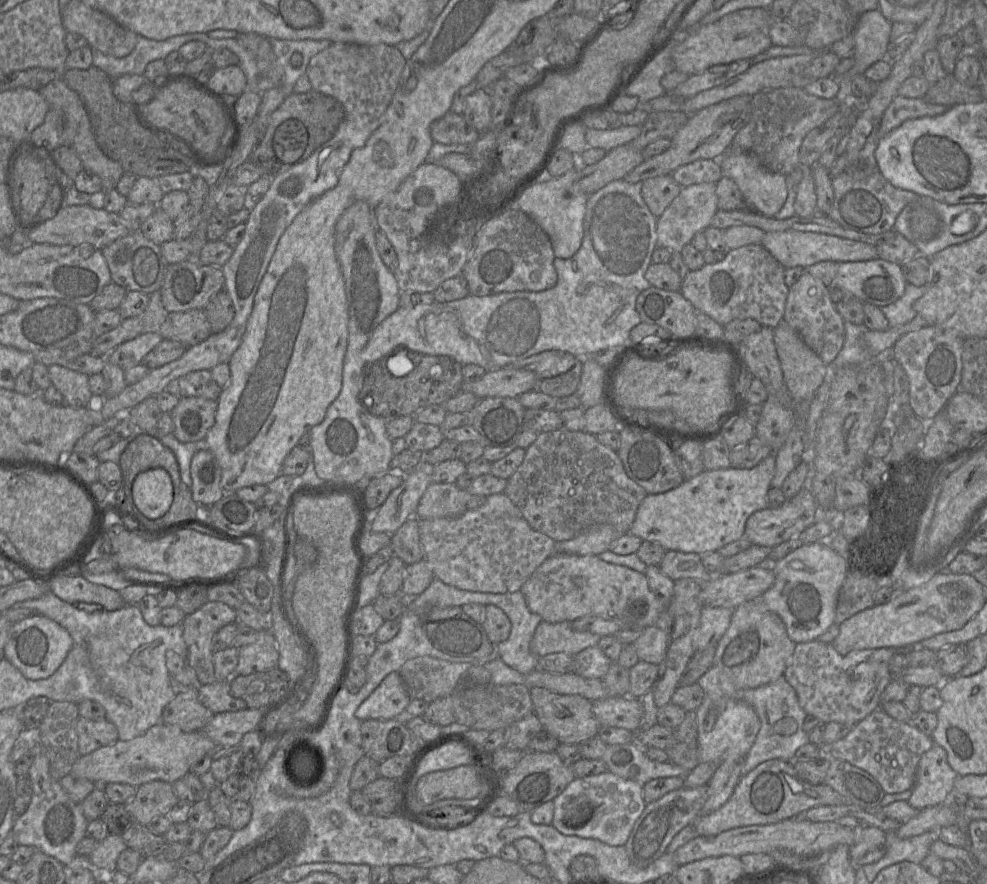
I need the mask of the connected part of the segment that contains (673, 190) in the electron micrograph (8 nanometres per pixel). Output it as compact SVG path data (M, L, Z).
M665 175L645 180L641 195L650 212L659 218L680 194L681 189L671 175Z

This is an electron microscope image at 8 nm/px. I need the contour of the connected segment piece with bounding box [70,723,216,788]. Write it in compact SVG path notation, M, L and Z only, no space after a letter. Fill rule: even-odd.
M160 723L133 740L118 740L80 756L73 764L70 774L94 782L97 788L102 788L107 783L138 787L154 780L174 784L190 771L195 762L206 754L212 754L215 749L214 742L202 730L185 733L177 727Z

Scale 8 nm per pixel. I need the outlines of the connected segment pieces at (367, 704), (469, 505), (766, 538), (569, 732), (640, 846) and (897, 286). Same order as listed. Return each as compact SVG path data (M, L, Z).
M399 672L388 674L379 686L360 704L355 716L360 720L390 720L405 715L411 697Z
M432 482L419 501L415 517L418 520L460 518L482 506L486 498L473 495L453 483Z
M809 481L802 490L785 502L778 508L766 508L754 512L746 521L744 537L752 545L774 548L779 544L786 542L797 536L818 519L819 506L809 489Z
M531 687L530 696L534 713L542 728L555 737L560 743L575 744L597 736L601 724L592 711L592 701L580 695L557 694L546 688Z
M707 785L671 791L660 799L646 804L625 844L628 858L634 866L646 868L667 852L673 838L686 826L692 825L700 816L708 798Z
M877 258L840 262L831 287L845 290L863 303L884 307L898 300L906 285L901 265Z

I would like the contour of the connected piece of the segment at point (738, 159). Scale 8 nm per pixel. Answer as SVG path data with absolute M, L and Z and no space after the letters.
M730 148L719 159L719 164L722 175L731 178L737 184L745 201L754 204L758 213L774 217L781 210L788 195L785 175L767 170L757 158L749 153L730 150Z

